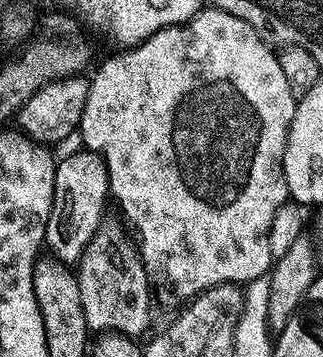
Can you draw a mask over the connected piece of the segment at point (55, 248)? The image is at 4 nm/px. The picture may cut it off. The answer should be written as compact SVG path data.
M82 149L66 160L56 161L53 168L53 200L51 201L51 213L45 226L44 246L50 251L52 258L61 265L75 265L81 260L83 249L95 237L95 233L102 230L101 214L105 211L105 199L109 194L109 174L105 168L105 161L94 151Z

